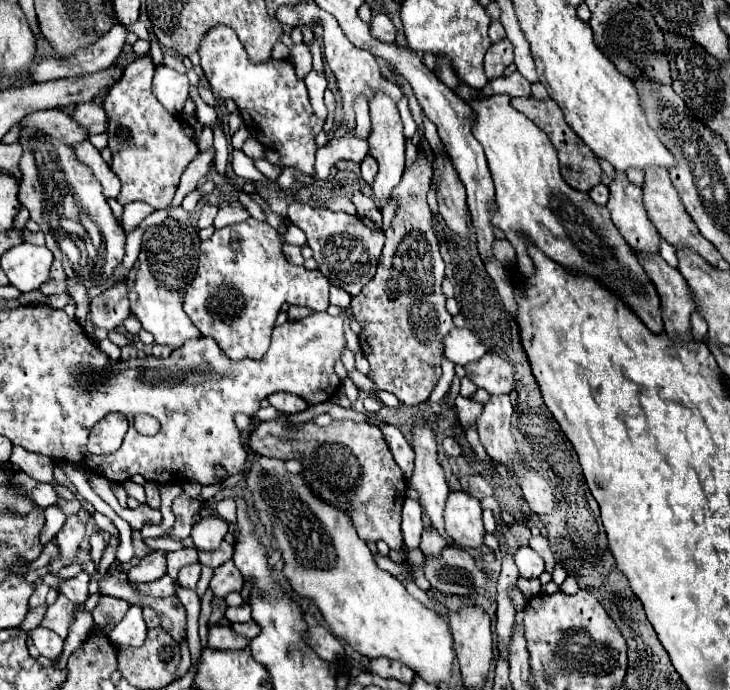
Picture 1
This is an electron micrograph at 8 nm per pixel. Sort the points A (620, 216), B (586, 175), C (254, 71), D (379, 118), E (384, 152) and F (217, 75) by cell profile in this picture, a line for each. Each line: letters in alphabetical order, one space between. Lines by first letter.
A
B
C F
D E

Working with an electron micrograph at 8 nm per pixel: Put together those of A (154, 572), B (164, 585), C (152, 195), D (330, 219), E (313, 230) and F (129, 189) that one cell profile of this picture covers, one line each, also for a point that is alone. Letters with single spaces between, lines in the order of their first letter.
A
B
C F
D E

